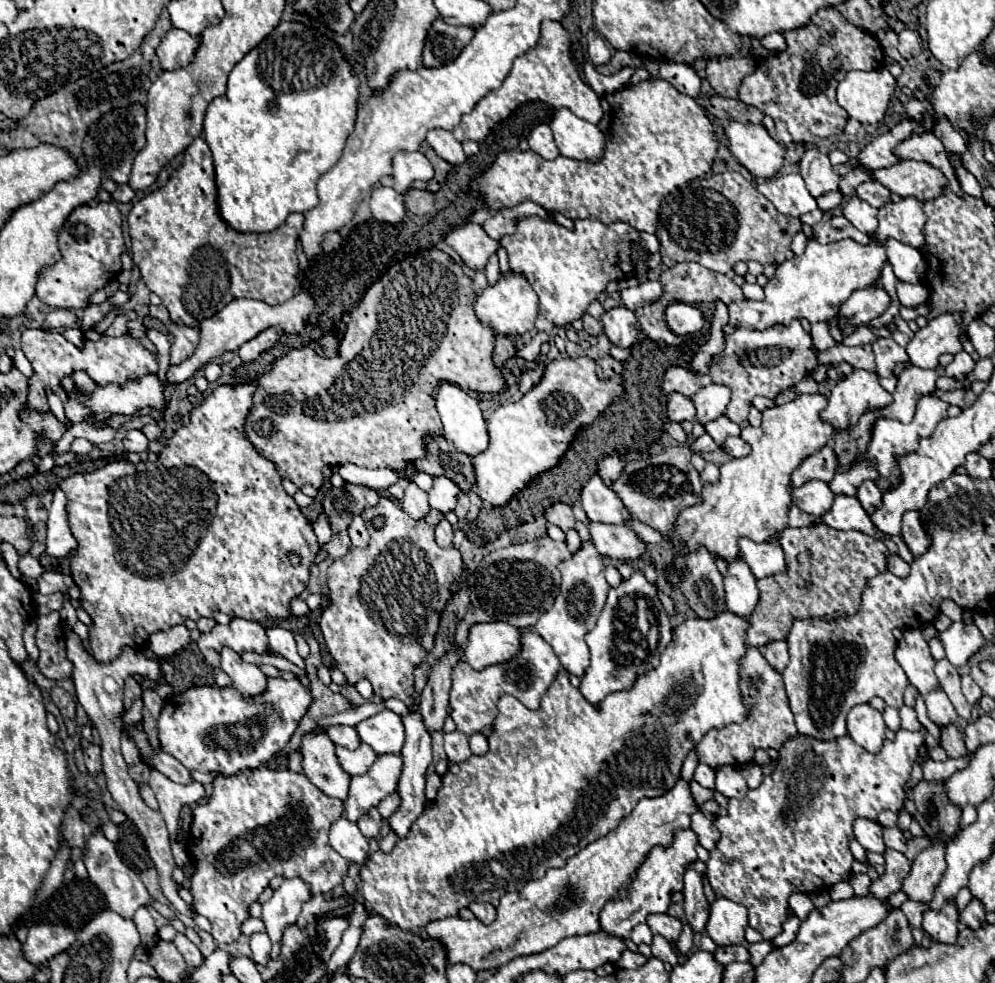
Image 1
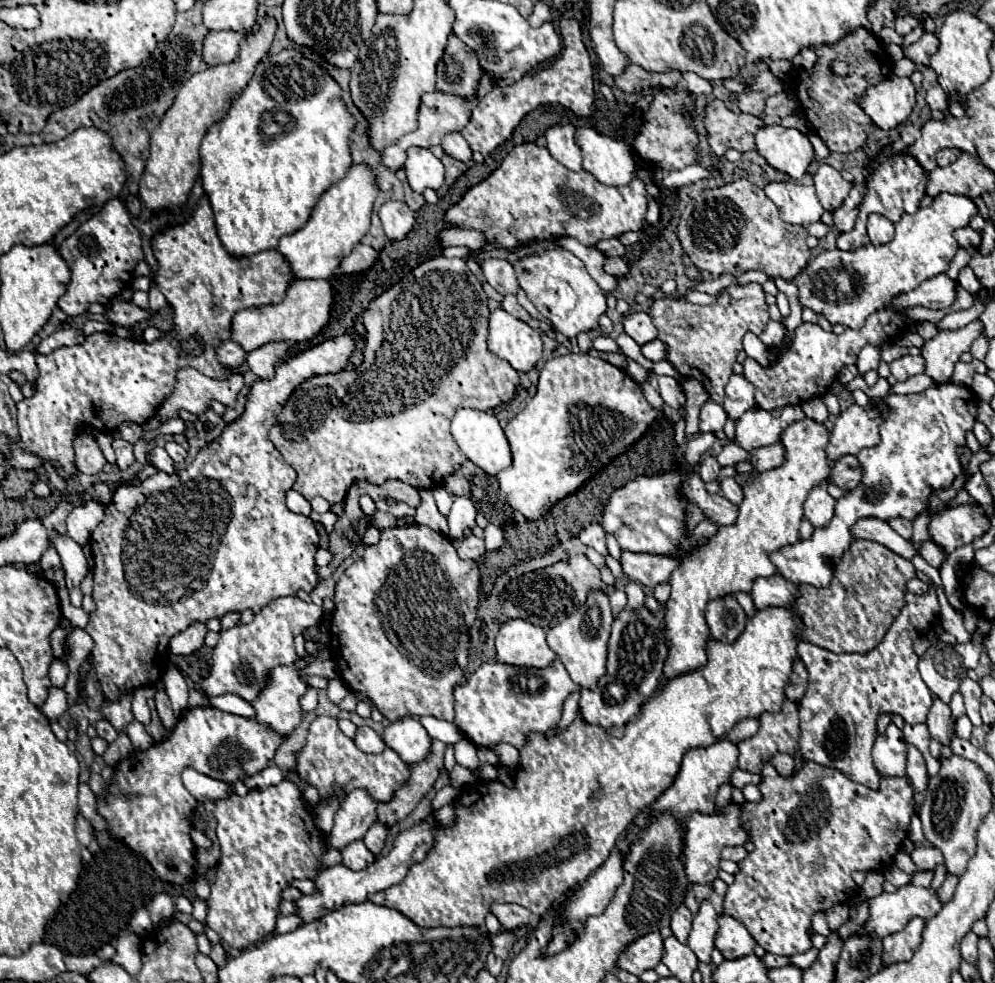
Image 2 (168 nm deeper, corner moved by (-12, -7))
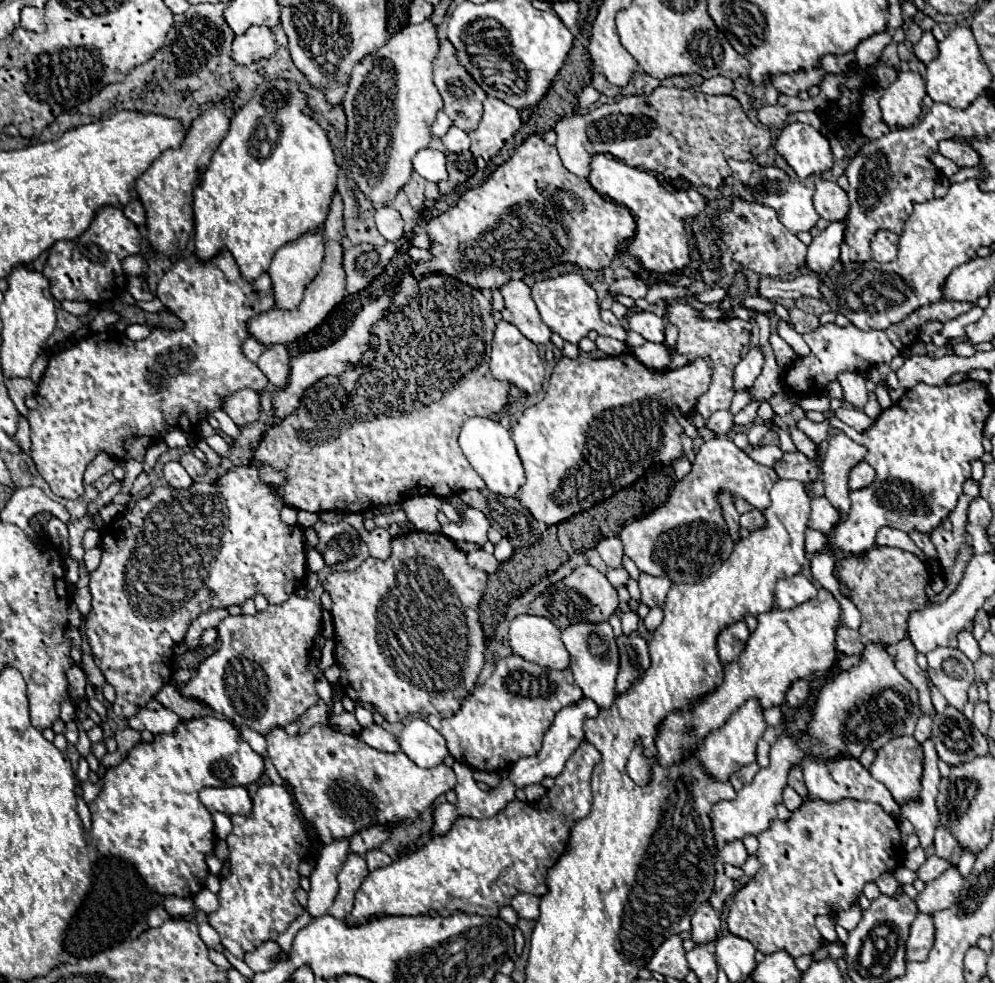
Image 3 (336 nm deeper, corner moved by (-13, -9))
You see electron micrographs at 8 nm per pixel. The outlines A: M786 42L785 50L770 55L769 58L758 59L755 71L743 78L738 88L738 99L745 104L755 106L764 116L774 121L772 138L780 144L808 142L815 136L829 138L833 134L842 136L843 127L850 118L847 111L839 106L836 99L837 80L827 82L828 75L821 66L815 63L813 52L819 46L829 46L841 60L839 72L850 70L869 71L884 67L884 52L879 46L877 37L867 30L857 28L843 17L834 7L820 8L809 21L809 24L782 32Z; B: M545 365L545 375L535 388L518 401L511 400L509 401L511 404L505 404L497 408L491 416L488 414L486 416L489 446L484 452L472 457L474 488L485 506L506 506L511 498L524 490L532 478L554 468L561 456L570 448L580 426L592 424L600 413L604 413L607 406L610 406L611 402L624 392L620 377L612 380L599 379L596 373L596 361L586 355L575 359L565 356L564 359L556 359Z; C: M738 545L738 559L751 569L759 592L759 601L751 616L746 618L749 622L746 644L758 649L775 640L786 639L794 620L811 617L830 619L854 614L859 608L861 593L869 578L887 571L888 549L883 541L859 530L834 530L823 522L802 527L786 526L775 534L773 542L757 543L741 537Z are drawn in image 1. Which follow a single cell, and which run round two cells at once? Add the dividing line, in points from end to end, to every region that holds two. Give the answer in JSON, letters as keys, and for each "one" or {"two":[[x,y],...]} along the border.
{"A":"one","B":"one","C":{"two":[[773,542],[782,550],[785,568],[778,573],[756,579]]}}

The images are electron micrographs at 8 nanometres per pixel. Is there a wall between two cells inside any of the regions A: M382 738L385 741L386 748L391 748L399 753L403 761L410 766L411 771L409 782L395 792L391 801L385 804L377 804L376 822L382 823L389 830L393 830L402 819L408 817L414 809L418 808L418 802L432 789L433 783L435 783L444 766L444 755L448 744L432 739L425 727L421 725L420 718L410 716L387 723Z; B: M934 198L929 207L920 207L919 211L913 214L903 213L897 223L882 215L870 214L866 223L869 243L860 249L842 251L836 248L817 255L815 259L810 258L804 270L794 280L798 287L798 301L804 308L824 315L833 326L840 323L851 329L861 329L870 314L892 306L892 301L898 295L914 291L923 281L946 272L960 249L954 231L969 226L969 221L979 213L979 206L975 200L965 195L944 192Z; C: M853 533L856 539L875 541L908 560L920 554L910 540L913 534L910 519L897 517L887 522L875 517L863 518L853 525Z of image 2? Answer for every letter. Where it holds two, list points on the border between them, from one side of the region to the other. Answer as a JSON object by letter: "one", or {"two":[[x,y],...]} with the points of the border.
{"A":{"two":[[432,739],[428,756],[410,766]]},"B":{"two":[[894,223],[891,240],[880,245],[869,243]]},"C":{"two":[[888,521],[897,532],[909,540]]}}

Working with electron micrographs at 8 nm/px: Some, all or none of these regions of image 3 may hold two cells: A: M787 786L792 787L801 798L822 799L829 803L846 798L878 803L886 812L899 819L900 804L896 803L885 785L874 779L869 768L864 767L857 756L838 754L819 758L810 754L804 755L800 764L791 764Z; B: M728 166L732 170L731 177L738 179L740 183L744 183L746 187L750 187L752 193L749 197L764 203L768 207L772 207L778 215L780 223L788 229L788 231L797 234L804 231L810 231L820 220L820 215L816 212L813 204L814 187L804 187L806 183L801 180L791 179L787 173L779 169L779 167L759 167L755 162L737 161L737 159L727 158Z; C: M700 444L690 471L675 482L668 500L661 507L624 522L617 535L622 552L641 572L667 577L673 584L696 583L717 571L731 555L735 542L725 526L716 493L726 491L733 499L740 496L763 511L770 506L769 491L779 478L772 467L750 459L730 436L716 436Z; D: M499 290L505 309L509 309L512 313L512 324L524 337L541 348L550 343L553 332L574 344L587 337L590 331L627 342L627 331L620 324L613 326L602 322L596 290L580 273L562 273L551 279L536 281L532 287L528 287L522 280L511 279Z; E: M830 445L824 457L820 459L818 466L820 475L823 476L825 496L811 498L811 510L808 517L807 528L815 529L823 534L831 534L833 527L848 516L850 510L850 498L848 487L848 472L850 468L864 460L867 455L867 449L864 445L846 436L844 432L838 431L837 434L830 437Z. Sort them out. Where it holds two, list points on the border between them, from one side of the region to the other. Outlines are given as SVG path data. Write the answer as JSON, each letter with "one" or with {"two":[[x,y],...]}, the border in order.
{"A":{"two":[[799,764],[803,780],[808,796]]},"B":"one","C":"one","D":{"two":[[530,287],[530,297],[539,316],[553,331]]},"E":{"two":[[825,495],[837,508],[840,519]]}}

